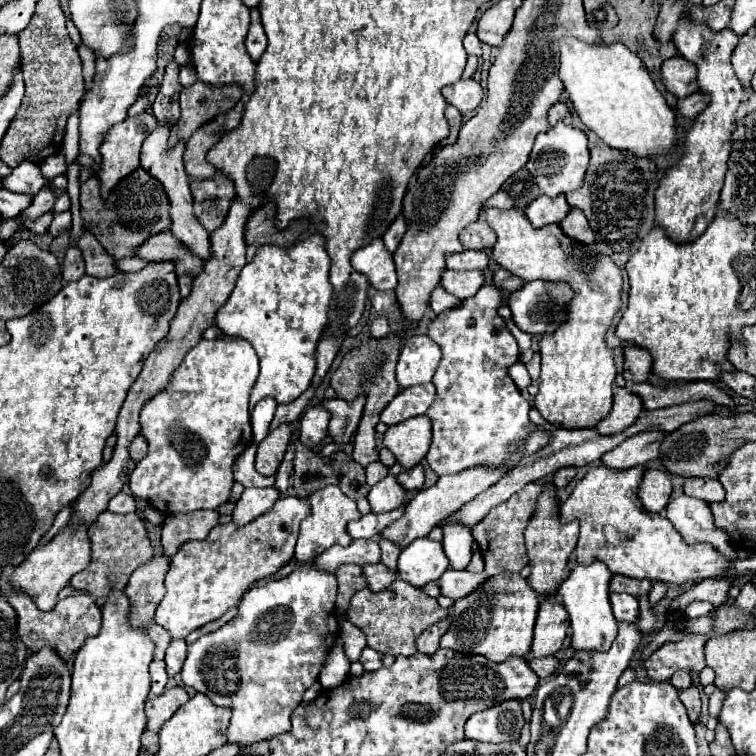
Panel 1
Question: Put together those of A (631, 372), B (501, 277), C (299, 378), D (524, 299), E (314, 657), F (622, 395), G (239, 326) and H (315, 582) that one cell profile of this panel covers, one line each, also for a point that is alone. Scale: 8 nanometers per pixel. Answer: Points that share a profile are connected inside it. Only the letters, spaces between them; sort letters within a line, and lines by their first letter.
A
B
C G
D
E H
F

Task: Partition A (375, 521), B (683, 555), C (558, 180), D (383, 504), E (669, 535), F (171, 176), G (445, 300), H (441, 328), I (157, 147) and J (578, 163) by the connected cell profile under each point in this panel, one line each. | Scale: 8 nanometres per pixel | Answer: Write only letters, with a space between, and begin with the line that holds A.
A
B E
C J
D
F I
G
H

